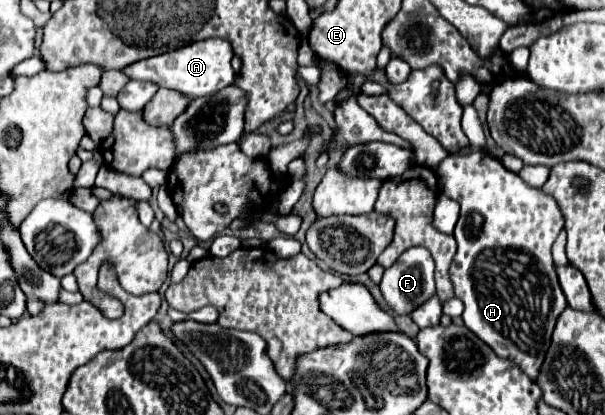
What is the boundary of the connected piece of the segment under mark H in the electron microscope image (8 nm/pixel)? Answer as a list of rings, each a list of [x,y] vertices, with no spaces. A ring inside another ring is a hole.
[[[475,150],[471,154],[449,154],[437,168],[437,180],[441,194],[461,204],[461,216],[455,226],[457,254],[451,262],[449,276],[455,296],[465,304],[463,322],[475,336],[493,348],[497,356],[513,360],[529,378],[535,380],[549,348],[555,322],[567,306],[551,258],[551,246],[557,234],[563,230],[565,222],[559,204],[541,188],[527,186],[487,150]]]

